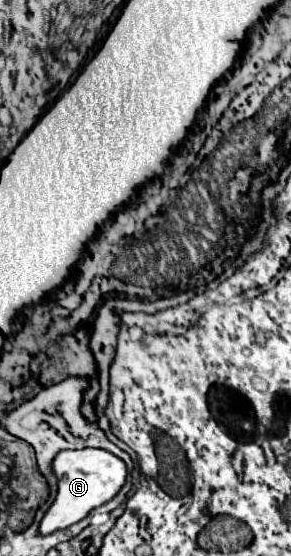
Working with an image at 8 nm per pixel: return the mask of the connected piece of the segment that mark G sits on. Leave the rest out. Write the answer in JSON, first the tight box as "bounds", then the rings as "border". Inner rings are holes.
{"bounds":[38,448,126,536],"border":[[[82,448],[82,450],[62,450],[54,460],[52,460],[52,470],[58,480],[58,494],[52,506],[46,510],[44,518],[40,520],[38,532],[42,536],[52,534],[56,530],[64,530],[78,520],[86,518],[90,510],[106,504],[112,500],[122,484],[126,482],[126,466],[120,458],[106,450],[96,450],[96,448]]]}

